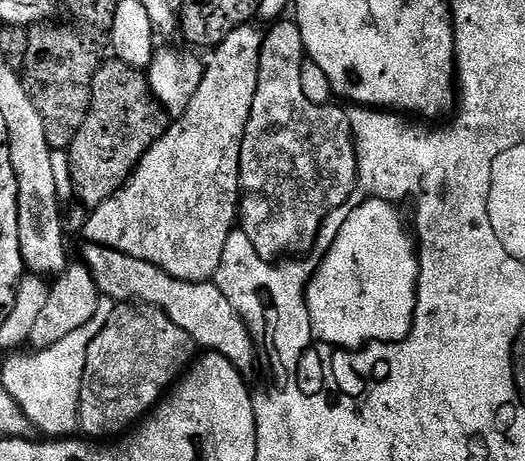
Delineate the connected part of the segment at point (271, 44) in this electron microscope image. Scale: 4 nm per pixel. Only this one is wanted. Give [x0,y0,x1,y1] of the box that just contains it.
[238,21,356,261]

